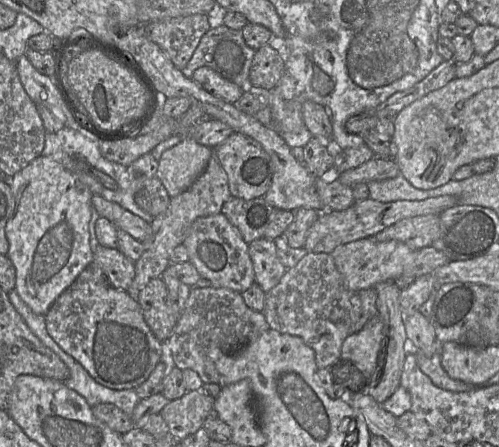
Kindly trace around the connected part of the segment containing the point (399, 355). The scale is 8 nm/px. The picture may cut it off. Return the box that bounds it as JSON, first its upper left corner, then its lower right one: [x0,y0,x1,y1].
[361,281,409,403]

